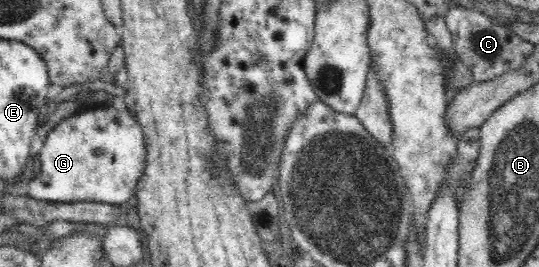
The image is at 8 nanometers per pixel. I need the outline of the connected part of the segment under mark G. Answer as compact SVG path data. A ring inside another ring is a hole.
M113 105L75 112L65 117L49 132L40 152L41 172L27 186L27 196L37 201L70 203L95 201L113 205L125 205L133 196L147 160L145 137L137 119L126 110L120 111Z

